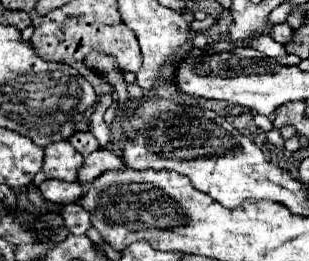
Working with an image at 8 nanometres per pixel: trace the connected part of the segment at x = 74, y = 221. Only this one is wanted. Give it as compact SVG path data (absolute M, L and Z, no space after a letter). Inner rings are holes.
M66 204L62 208L62 216L64 216L66 228L72 234L86 234L86 230L92 226L90 212L84 210L80 204Z

